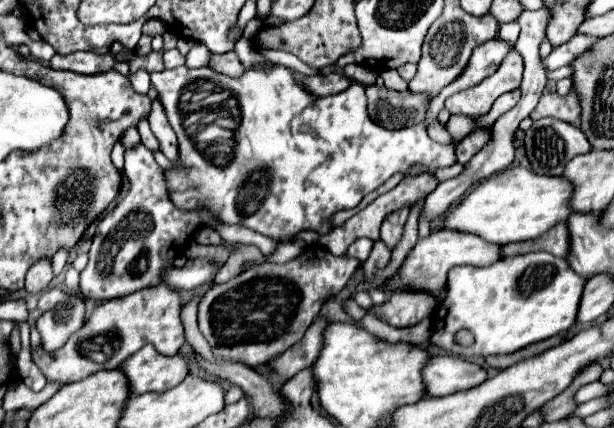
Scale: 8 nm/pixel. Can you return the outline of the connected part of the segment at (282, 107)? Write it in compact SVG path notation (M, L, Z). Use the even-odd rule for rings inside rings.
M179 66L173 70L157 72L155 90L179 140L179 160L173 162L171 170L165 170L171 202L179 210L187 212L201 212L203 208L223 224L241 224L277 240L291 240L303 230L315 230L321 236L331 232L331 216L335 212L355 208L365 194L381 186L397 172L407 174L413 164L423 166L429 174L433 174L437 168L453 166L457 162L457 144L475 128L493 125L517 104L521 95L519 88L502 94L496 99L490 112L479 118L451 114L451 118L447 120L451 142L439 144L427 136L423 122L415 124L413 128L401 130L387 130L375 124L367 114L365 88L361 84L352 83L348 92L342 92L340 96L315 98L305 88L301 88L293 80L291 72L283 66L255 66L245 70L245 74L239 78L217 74L207 66L193 70ZM211 124L217 124L219 128L225 128L233 134L225 134L225 130L221 130L219 140L213 140L211 146L205 146L205 136L199 134Z

